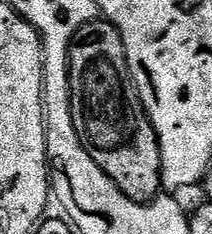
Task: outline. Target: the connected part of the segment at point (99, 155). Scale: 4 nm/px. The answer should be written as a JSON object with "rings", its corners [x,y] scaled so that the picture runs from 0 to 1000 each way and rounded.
{"rings":[[[467,73],[439,98],[396,107],[349,145],[349,188],[330,201],[330,462],[340,517],[358,534],[358,568],[415,637],[434,688],[547,774],[557,803],[623,859],[708,868],[750,846],[764,795],[764,654],[755,603],[679,449],[660,432],[660,397],[623,346],[623,312],[604,295],[604,244],[585,209],[585,158],[542,124],[533,98]]]}

